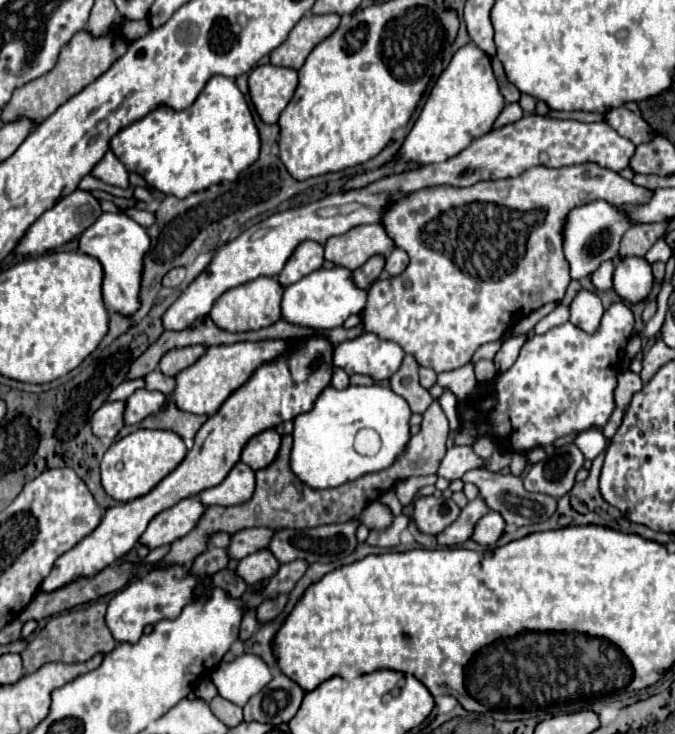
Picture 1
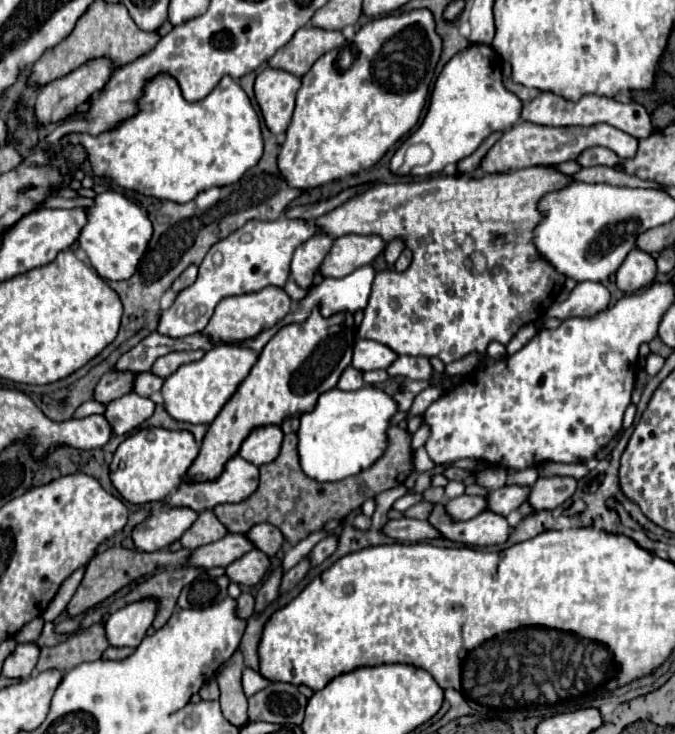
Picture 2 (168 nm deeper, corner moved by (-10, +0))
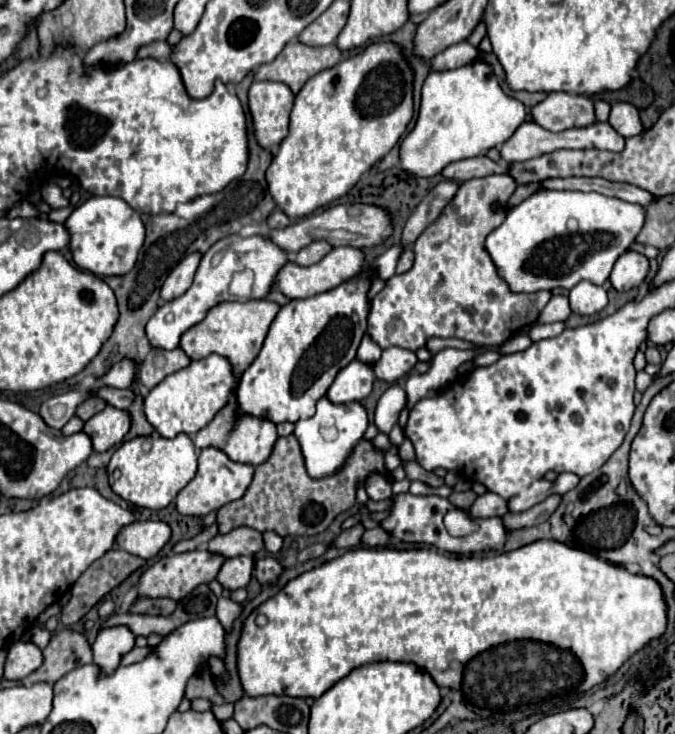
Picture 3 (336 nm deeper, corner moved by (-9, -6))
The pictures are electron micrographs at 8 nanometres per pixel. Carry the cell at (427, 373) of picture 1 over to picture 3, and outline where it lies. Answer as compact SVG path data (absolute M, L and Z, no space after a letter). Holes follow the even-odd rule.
M388 347L382 351L382 357L378 359L378 363L374 363L374 373L378 379L394 383L402 375L410 373L416 361L418 359L414 351L406 351L402 347Z

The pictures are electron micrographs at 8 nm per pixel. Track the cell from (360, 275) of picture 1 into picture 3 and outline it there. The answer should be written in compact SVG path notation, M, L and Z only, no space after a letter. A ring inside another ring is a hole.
M442 181L434 189L430 189L430 193L420 201L420 205L410 215L402 231L402 243L406 247L410 247L420 237L420 233L442 215L444 207L450 203L450 199L454 199L458 187L460 185L456 181Z

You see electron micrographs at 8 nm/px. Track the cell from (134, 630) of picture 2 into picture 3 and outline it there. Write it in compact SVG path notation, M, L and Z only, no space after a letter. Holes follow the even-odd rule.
M110 627L98 633L92 643L92 663L102 671L114 671L120 659L134 647L134 633L128 627Z

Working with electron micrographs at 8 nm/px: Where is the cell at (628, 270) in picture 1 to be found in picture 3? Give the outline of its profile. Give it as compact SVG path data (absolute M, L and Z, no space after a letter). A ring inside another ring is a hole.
M626 251L618 257L618 263L612 269L610 281L616 291L628 291L644 283L648 275L648 259L638 251Z

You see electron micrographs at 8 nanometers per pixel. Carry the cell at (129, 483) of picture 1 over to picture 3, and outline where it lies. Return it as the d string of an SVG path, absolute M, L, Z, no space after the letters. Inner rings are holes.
M180 433L174 439L148 435L124 441L114 451L106 467L112 491L124 501L146 509L164 509L168 503L172 503L178 491L184 489L186 483L196 475L196 469L198 457L192 439L186 433Z

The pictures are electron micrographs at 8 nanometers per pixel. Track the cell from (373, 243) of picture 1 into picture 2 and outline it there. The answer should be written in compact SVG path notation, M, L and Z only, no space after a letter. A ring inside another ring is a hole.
M375 235L337 237L319 273L323 277L345 277L359 267L371 265L383 249L385 249L385 241Z

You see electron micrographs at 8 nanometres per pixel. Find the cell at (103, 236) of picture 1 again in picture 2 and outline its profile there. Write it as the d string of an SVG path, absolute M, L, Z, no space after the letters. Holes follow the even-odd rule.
M107 191L95 197L95 207L87 209L87 225L79 235L79 247L87 253L89 263L107 281L125 281L133 277L149 241L151 241L151 221L147 213L131 203L123 193Z

